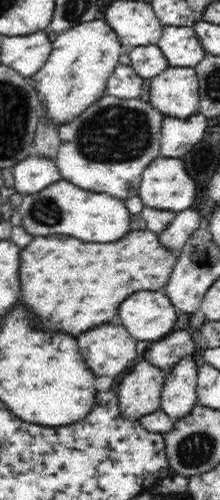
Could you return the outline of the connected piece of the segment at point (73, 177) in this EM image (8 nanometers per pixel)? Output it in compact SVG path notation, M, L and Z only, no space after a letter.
M105 94L77 118L61 125L57 169L63 179L90 191L107 193L125 201L136 194L143 172L161 157L164 114L141 99L119 99Z

